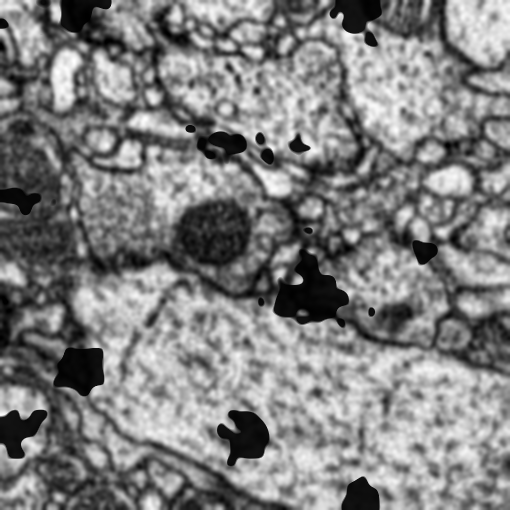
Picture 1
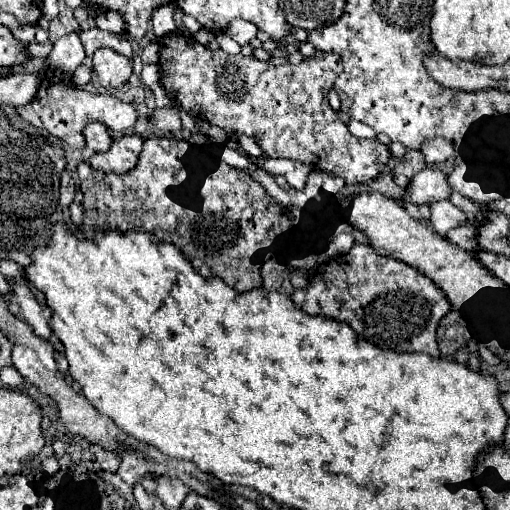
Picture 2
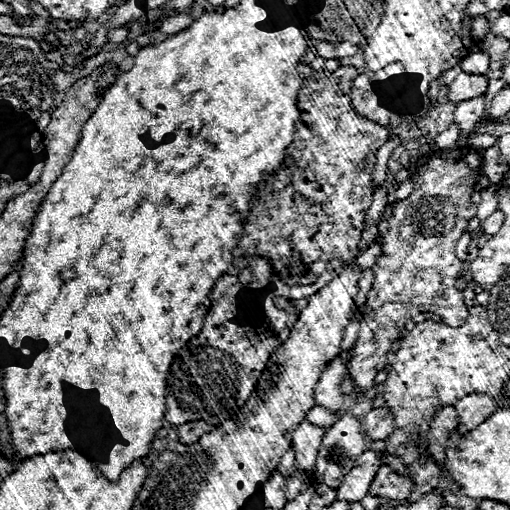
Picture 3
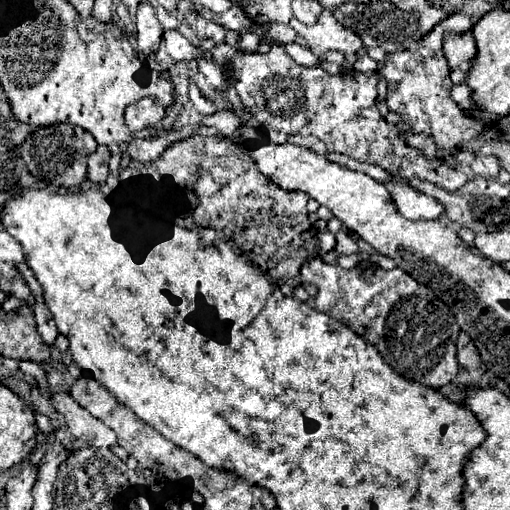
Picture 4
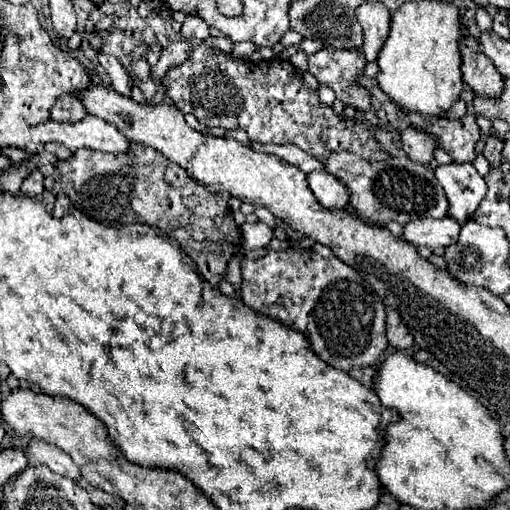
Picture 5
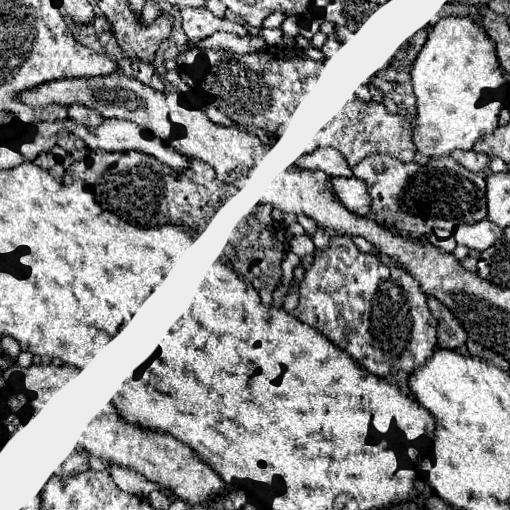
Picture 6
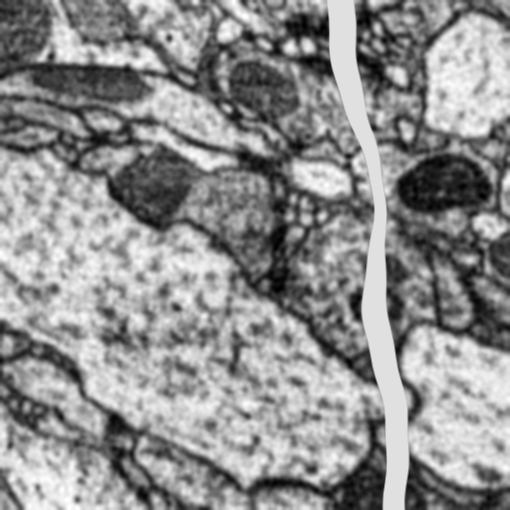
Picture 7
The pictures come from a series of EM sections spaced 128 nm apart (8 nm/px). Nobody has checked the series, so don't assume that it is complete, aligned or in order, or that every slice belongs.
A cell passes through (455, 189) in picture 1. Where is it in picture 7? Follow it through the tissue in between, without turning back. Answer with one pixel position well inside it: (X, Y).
(324, 179)

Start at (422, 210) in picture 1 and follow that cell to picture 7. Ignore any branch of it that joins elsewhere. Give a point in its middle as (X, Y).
(489, 225)

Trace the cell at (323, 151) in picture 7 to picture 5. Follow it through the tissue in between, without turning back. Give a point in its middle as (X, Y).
(294, 156)

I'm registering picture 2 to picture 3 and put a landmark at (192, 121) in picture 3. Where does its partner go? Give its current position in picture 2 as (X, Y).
(134, 328)

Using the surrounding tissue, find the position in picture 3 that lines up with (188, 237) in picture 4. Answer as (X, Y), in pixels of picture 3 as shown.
(279, 141)

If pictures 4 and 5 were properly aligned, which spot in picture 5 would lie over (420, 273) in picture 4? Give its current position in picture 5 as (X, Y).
(350, 259)

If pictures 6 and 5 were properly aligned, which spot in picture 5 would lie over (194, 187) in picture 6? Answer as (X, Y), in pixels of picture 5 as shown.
(164, 188)

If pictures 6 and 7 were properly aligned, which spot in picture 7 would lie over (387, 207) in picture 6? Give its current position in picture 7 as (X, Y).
(398, 193)

